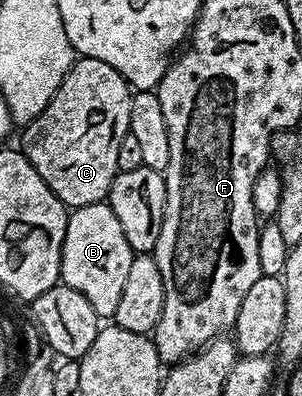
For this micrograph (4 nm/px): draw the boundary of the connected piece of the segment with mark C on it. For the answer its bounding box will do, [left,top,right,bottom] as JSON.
[23,58,133,209]

